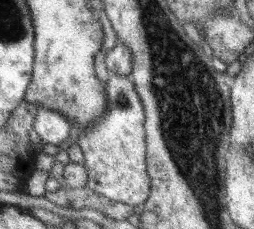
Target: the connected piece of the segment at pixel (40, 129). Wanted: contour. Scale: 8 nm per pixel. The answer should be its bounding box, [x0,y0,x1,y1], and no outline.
[32,107,71,146]

